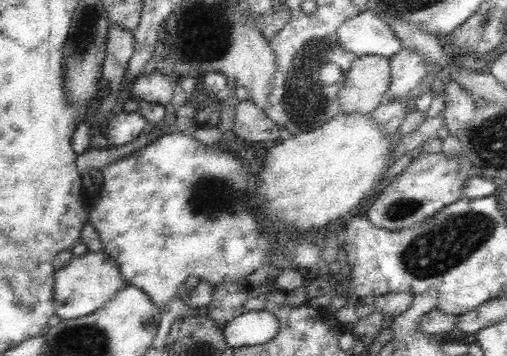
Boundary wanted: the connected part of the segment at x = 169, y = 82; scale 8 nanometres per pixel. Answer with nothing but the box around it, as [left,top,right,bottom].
[132,71,179,105]

